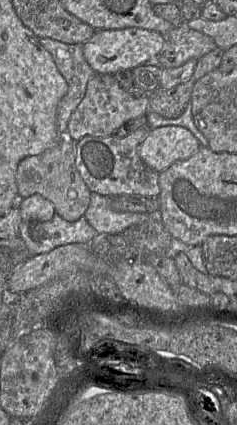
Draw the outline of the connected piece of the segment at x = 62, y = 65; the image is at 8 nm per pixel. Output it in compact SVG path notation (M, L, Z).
M39 38L39 43L51 54L68 84L68 91L57 107L57 130L65 137L70 116L84 98L88 81L97 73L85 60L82 45L49 38Z

